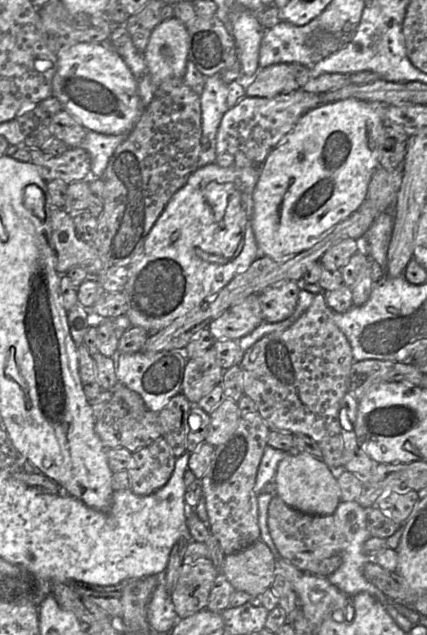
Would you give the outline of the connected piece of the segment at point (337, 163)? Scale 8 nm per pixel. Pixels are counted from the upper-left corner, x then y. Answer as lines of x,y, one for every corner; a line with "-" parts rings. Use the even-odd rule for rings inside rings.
349,97
344,100
338,100
338,101
333,101
330,103
324,103
324,104
319,104
318,106
314,107
313,109
307,111
305,114
303,114
293,129
286,135
286,137
270,152
270,154
266,157
264,162
261,164
259,173
258,173
258,178
253,190
252,194
252,200
253,200
253,215
252,215
252,228
254,232
254,236
259,248
259,252
263,256
268,256
272,258
276,262
284,262
293,256
296,256
297,254
304,252
308,249
310,249
312,246
314,246
316,243
318,243
325,235
327,231
329,231
331,228
333,228
336,224
339,222
345,220
348,218
352,213
354,213
360,205
365,201
367,198
367,192
368,192
368,186
369,182
371,180
371,177
374,173
374,171
380,167
380,153
381,153
381,148
383,145
383,138
384,138
384,128
385,128
385,121
384,121
384,105
390,105
390,104
382,104
380,102
374,102
374,101
363,101
356,99
354,97

